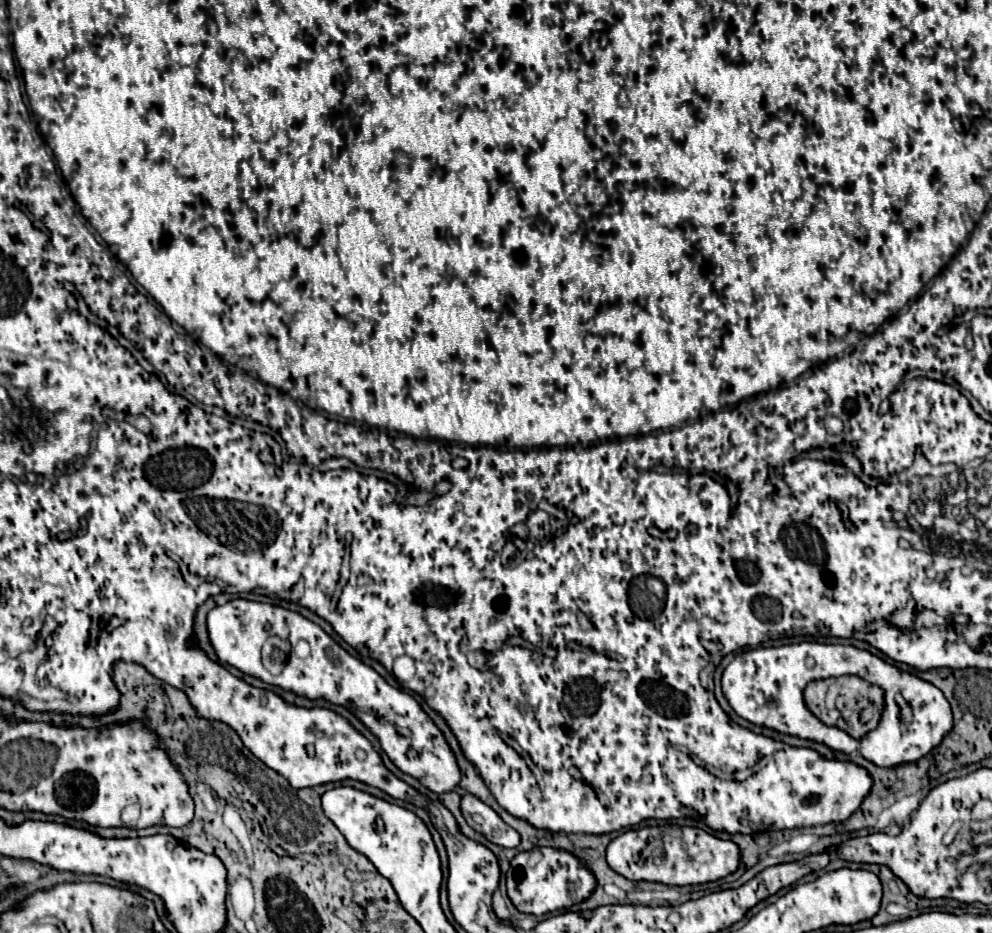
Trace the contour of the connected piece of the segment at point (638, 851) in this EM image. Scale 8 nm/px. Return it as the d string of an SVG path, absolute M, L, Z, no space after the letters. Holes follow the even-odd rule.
M638 828L614 838L606 848L608 866L628 880L662 884L704 884L728 876L738 868L740 850L732 840L720 840L700 828L682 828L682 836L666 834L666 828ZM658 840L658 842L656 842ZM656 842L656 844L654 844Z

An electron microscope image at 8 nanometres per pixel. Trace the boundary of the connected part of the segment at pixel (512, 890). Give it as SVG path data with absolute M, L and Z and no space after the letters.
M534 848L530 852L516 854L506 874L506 888L512 904L520 912L542 916L586 900L596 888L596 880L570 852L556 848Z

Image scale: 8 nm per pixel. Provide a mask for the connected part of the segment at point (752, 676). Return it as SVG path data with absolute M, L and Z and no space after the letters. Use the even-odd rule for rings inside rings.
M800 642L780 648L754 648L740 652L726 666L722 674L722 692L728 704L734 708L734 712L752 724L766 726L780 734L814 740L828 746L830 750L844 754L850 754L852 750L860 750L860 754L868 762L880 768L894 768L908 762L918 762L944 740L954 724L950 704L944 700L944 694L936 686L920 680L914 674L902 672L894 664L888 664L872 656L870 652L860 652L854 646L840 646L840 644L836 646L836 644L820 644L820 642ZM844 674L854 674L880 688L886 688L886 710L882 714L880 726L862 740L854 740L838 728L824 726L806 708L802 698L802 690L810 680L844 676ZM896 692L902 692L914 710L912 724L906 730L902 728L900 722L900 708L894 702Z

